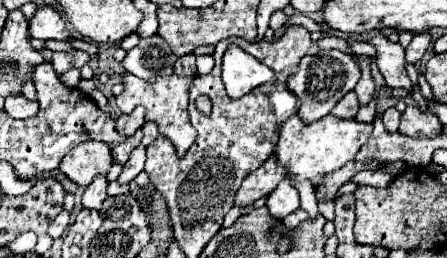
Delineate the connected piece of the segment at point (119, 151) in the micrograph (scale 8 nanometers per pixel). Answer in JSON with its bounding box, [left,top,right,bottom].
[113,130,143,166]

